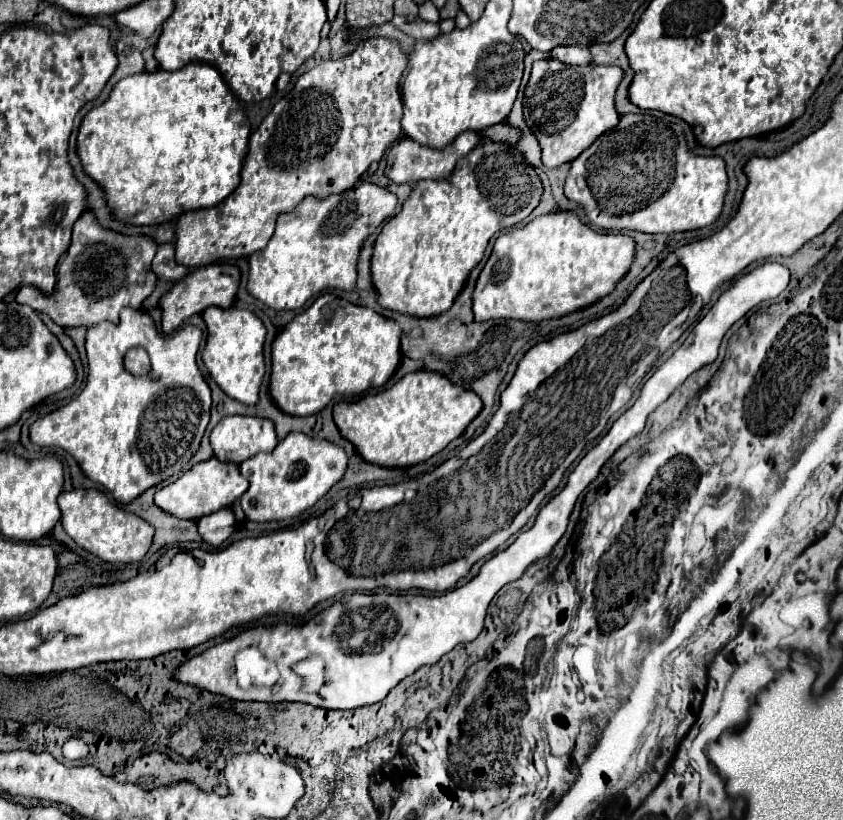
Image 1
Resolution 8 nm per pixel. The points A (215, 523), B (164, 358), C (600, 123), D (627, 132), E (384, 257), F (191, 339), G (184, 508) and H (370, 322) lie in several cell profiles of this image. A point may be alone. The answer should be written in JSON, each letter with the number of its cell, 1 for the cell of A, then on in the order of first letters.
{"A":1,"B":2,"C":3,"D":4,"E":5,"F":2,"G":6,"H":7}

